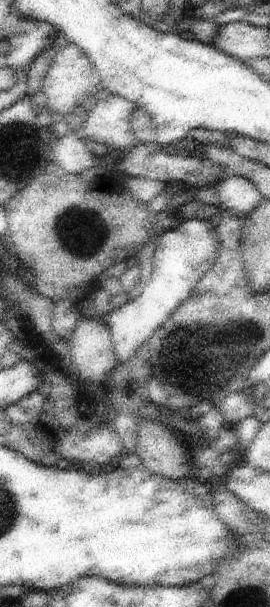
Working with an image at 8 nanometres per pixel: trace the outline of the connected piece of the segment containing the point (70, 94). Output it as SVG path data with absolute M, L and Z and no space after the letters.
M70 42L68 46L60 49L53 58L52 66L43 80L41 92L47 98L46 106L58 118L64 119L72 111L80 106L89 96L95 95L98 89L102 89L103 84L97 66L94 66L92 59L80 48Z

